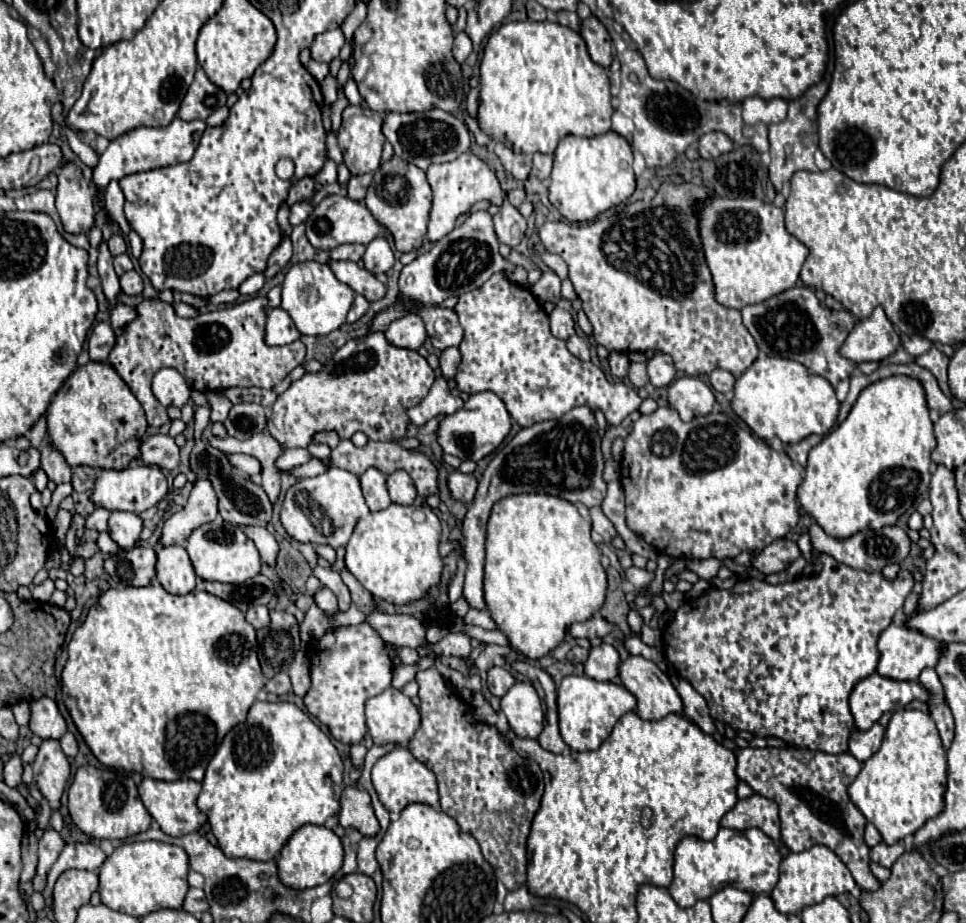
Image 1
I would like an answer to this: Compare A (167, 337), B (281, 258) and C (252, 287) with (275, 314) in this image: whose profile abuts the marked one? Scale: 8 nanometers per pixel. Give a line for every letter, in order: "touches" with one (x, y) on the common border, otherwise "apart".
A: touches (265, 334)
B: apart
C: apart

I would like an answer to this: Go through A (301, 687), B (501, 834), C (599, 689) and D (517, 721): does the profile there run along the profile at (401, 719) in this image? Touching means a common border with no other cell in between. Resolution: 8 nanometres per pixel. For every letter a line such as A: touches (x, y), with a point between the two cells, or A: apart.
A: apart
B: touches (419, 726)
C: apart
D: apart

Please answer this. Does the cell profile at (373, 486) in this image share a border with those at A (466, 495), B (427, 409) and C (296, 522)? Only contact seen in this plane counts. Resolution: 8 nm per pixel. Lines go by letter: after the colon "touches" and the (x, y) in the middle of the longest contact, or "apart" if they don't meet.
A: apart
B: apart
C: touches (362, 494)

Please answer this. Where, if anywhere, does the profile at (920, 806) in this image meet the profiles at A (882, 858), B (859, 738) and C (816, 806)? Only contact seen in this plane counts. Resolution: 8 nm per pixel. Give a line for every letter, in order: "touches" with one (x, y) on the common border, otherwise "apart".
A: touches (891, 844)
B: touches (878, 747)
C: touches (850, 797)

